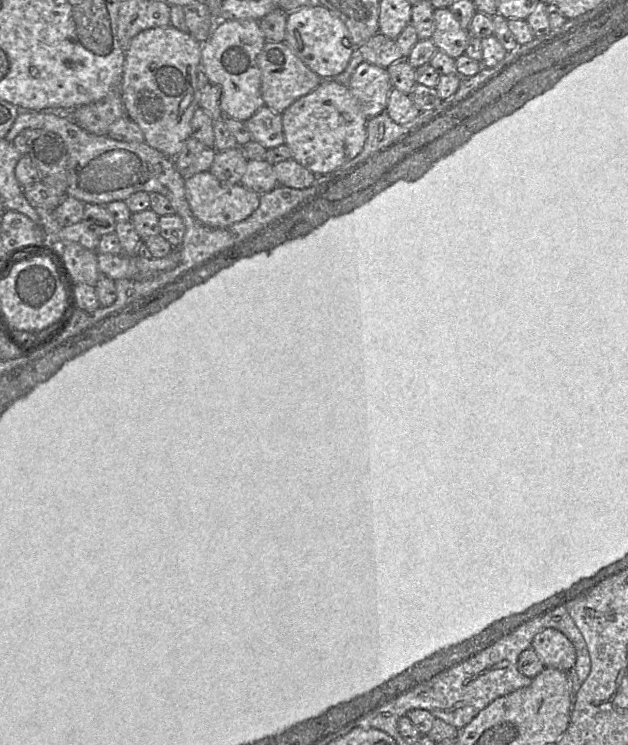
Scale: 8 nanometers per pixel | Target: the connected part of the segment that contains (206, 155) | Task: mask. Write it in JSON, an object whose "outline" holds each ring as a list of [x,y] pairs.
{"outline":[[[189,137],[175,160],[178,172],[184,179],[197,173],[209,171],[216,149],[209,147],[194,137]]]}

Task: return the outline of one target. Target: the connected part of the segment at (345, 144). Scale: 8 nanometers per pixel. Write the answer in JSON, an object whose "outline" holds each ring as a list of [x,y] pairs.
{"outline":[[[323,79],[319,86],[314,89],[309,94],[300,97],[295,102],[293,102],[282,114],[282,125],[283,125],[283,132],[285,136],[285,145],[290,149],[291,151],[291,158],[297,161],[300,165],[311,171],[313,174],[323,174],[327,172],[334,172],[331,174],[335,175],[338,172],[338,169],[340,169],[341,166],[346,164],[347,162],[351,161],[353,158],[355,158],[363,149],[363,146],[365,144],[366,138],[367,138],[367,117],[364,115],[363,110],[356,99],[356,97],[352,94],[349,86],[347,84],[340,84],[337,83],[334,80],[331,79]]]}

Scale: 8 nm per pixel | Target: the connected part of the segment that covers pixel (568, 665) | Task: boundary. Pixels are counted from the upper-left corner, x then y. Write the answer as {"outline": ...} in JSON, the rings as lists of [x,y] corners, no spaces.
{"outline":[[[547,628],[538,633],[531,648],[545,667],[571,672],[576,664],[576,649],[559,630]]]}

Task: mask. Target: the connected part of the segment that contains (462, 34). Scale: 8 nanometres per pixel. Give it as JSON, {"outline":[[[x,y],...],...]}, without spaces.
{"outline":[[[448,7],[434,10],[434,32],[431,39],[439,51],[456,59],[464,54],[469,38],[468,30],[460,25]]]}

